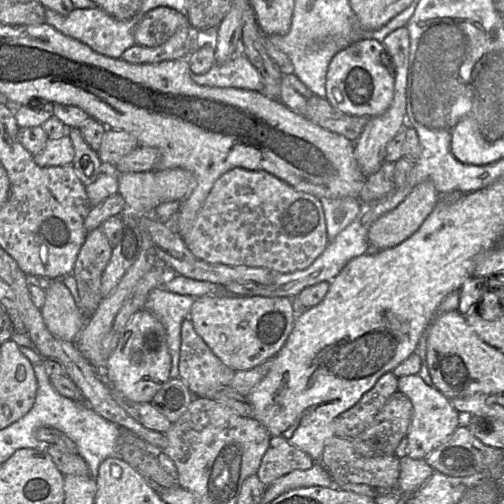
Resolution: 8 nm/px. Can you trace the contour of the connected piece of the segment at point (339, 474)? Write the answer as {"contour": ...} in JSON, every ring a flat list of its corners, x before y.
{"contour":[[333,437,325,445,320,461,334,482,365,484,373,488,398,490,400,459,396,455,367,457,355,452,351,439]]}

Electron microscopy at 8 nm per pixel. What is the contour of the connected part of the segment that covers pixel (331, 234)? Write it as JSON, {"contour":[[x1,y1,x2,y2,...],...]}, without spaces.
{"contour":[[355,197,321,198,329,241,333,240,358,216,362,203]]}

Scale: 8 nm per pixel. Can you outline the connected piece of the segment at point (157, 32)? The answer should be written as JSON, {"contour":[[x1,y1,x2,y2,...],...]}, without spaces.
{"contour":[[159,6,144,14,137,24,134,31,135,42,147,47,160,46,189,25,187,16,175,9]]}

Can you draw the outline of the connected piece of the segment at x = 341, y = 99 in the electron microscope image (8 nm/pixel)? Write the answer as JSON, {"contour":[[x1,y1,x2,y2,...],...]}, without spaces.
{"contour":[[363,38,336,53,326,76,326,98,340,111,357,116,374,117,383,114,394,97,394,75,389,55,382,42]]}

